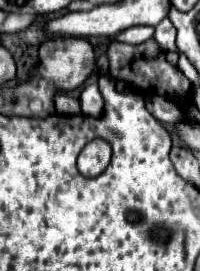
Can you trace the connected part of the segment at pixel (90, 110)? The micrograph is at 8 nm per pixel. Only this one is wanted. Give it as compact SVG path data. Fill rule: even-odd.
M92 81L92 83L88 83L88 85L82 89L80 105L82 105L82 113L88 115L88 117L98 119L98 117L102 115L104 99L102 99L102 93L100 93L100 89L98 89L98 81Z

